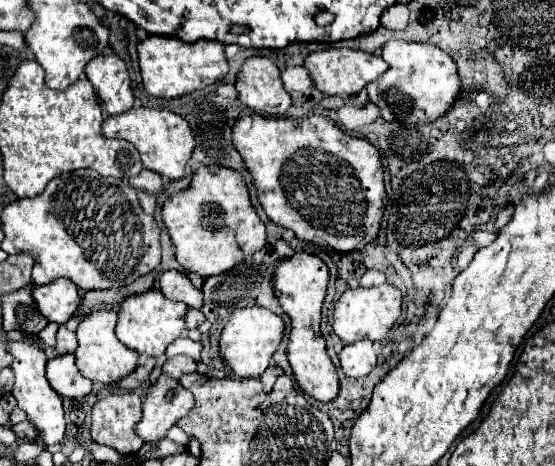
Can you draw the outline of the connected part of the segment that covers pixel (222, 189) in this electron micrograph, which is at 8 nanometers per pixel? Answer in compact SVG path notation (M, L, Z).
M199 168L191 180L191 188L175 194L169 202L165 202L163 222L177 248L179 264L187 272L199 274L203 278L217 276L217 274L223 274L223 272L235 268L249 254L253 254L265 246L265 224L261 222L261 218L257 216L257 212L251 204L249 188L247 188L243 176L231 168Z

